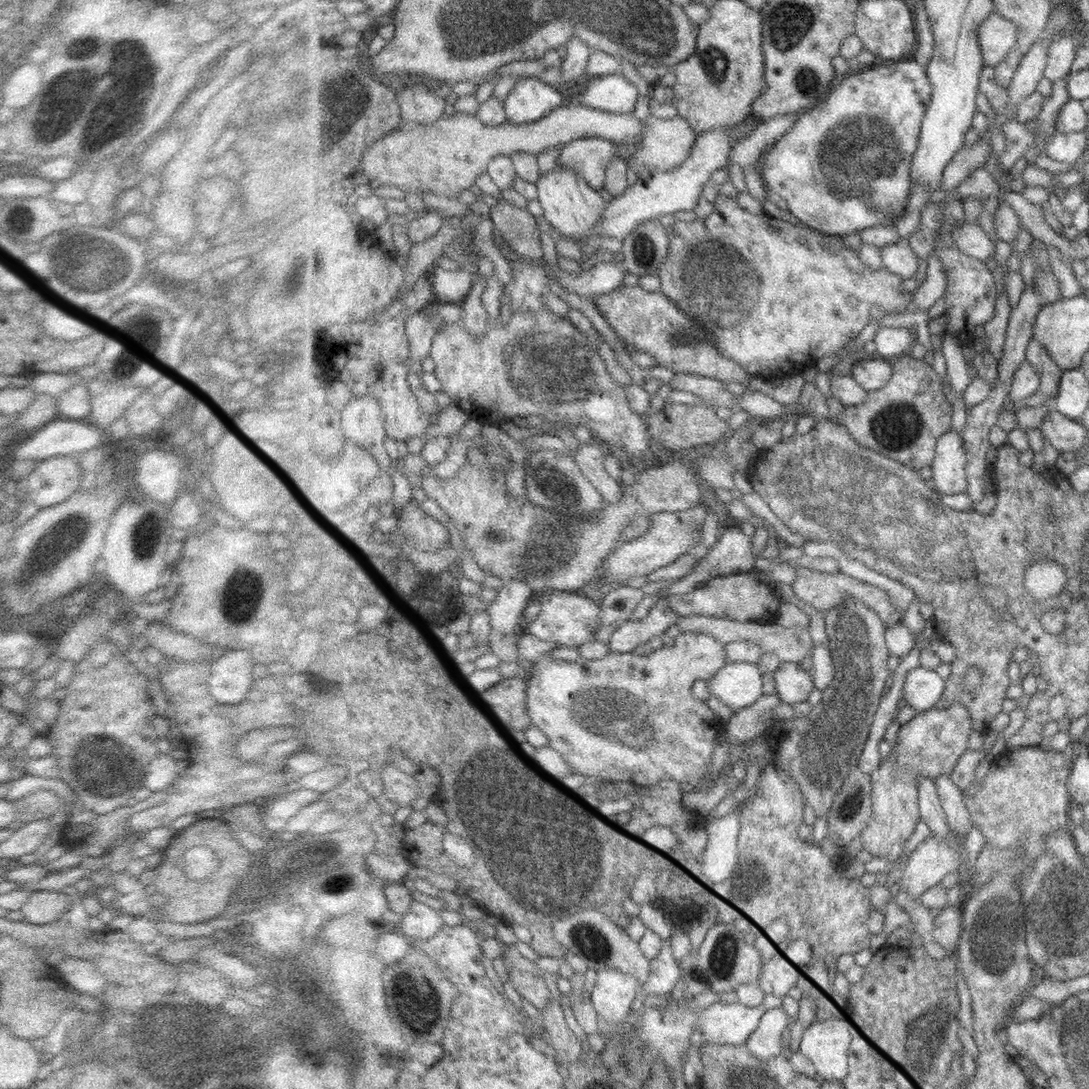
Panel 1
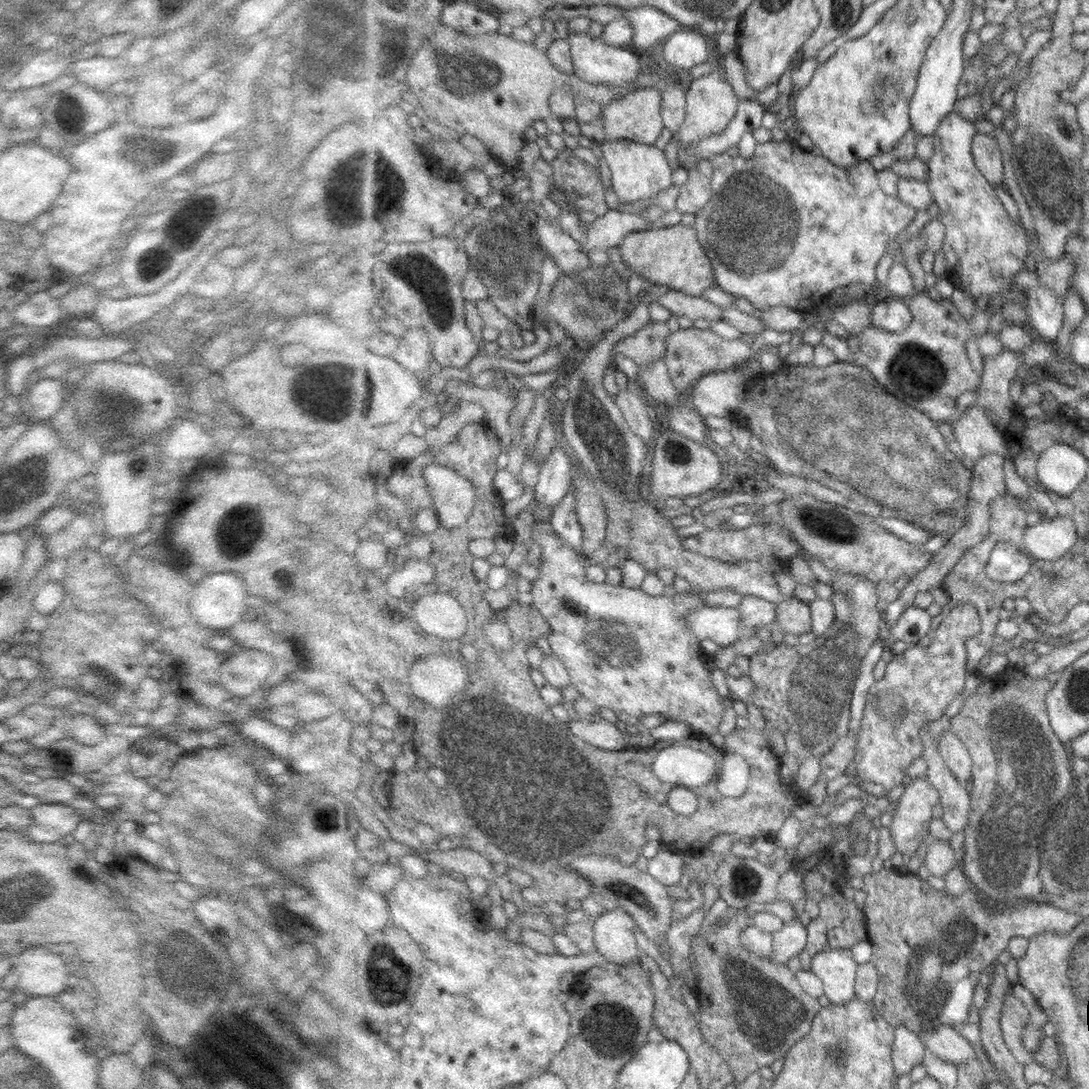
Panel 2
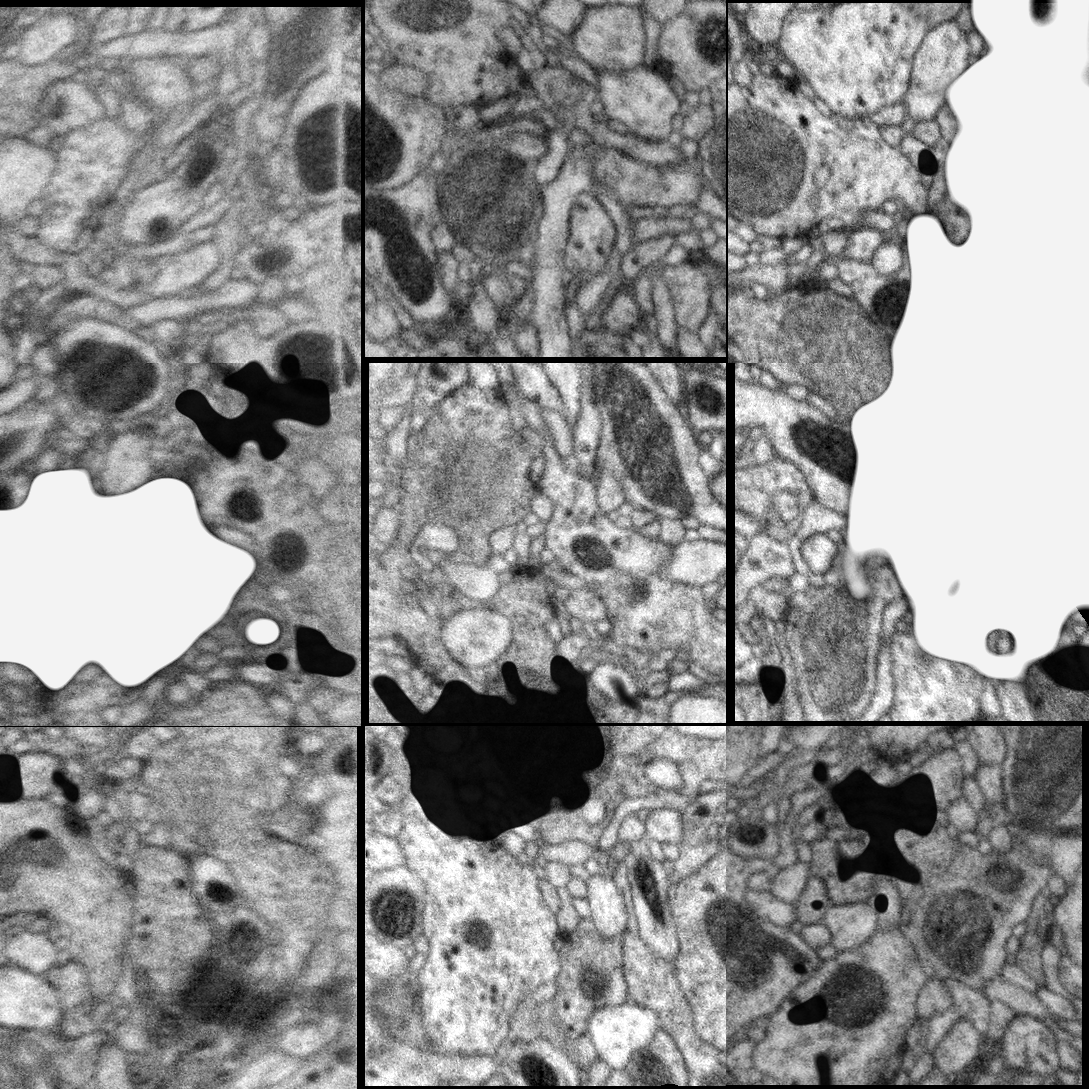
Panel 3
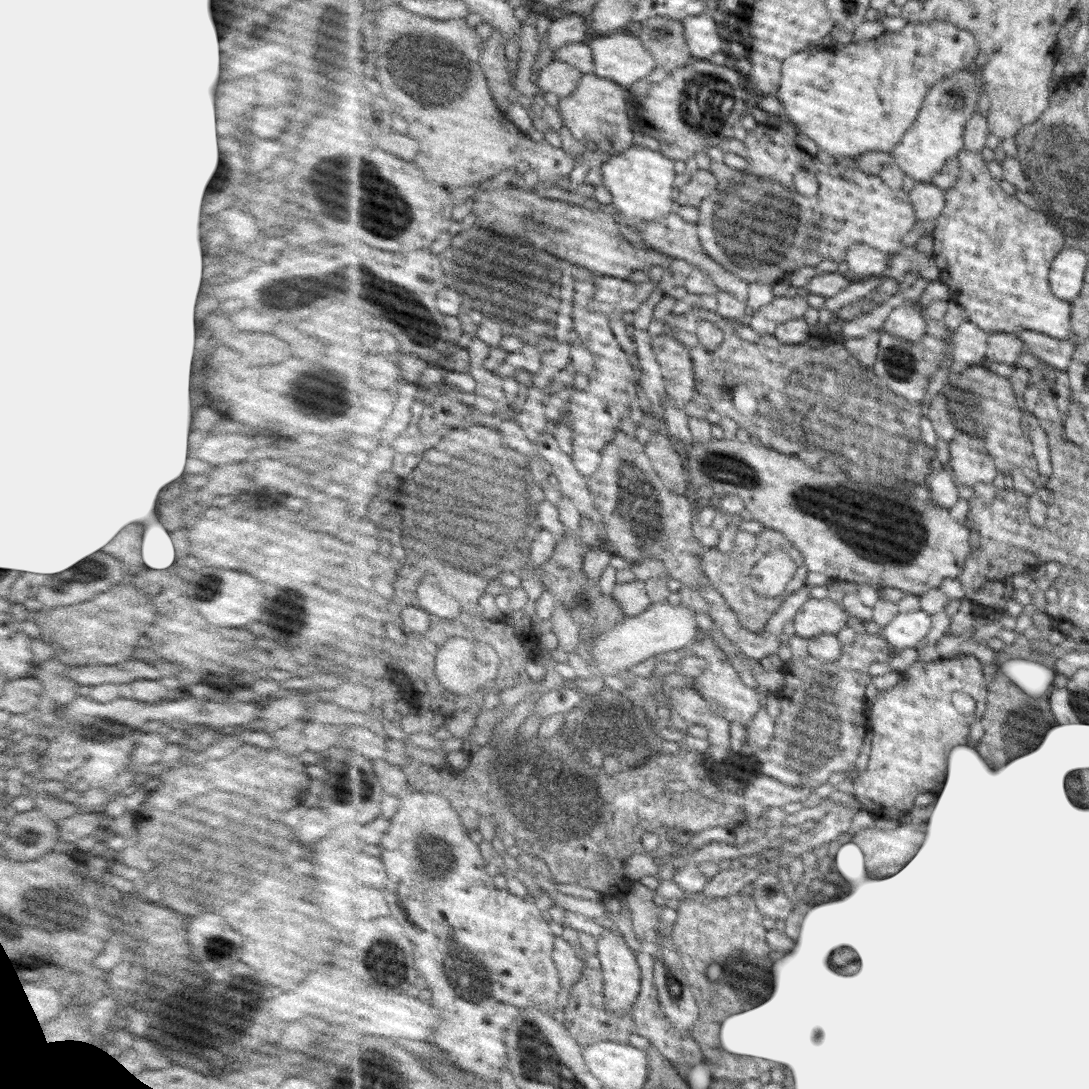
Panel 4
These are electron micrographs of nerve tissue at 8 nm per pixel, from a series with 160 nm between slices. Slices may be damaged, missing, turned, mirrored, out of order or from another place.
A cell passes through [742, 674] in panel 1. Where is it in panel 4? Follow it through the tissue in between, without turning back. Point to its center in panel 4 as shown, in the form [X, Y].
[664, 628]

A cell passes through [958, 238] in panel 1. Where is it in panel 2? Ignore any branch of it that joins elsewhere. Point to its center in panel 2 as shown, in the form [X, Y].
[988, 154]

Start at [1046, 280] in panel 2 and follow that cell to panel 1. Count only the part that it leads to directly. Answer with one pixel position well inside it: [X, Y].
[1051, 373]

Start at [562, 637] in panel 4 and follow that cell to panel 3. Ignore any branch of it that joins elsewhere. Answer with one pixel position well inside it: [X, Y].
[582, 604]

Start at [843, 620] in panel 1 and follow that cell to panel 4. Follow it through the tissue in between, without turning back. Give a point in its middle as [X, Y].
[823, 724]

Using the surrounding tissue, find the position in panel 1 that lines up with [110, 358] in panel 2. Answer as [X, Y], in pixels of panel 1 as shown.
[110, 437]

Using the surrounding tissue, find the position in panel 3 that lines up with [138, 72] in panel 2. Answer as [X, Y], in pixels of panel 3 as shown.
[131, 51]

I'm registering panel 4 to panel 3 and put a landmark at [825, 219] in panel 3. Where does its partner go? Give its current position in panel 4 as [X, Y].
[828, 269]

